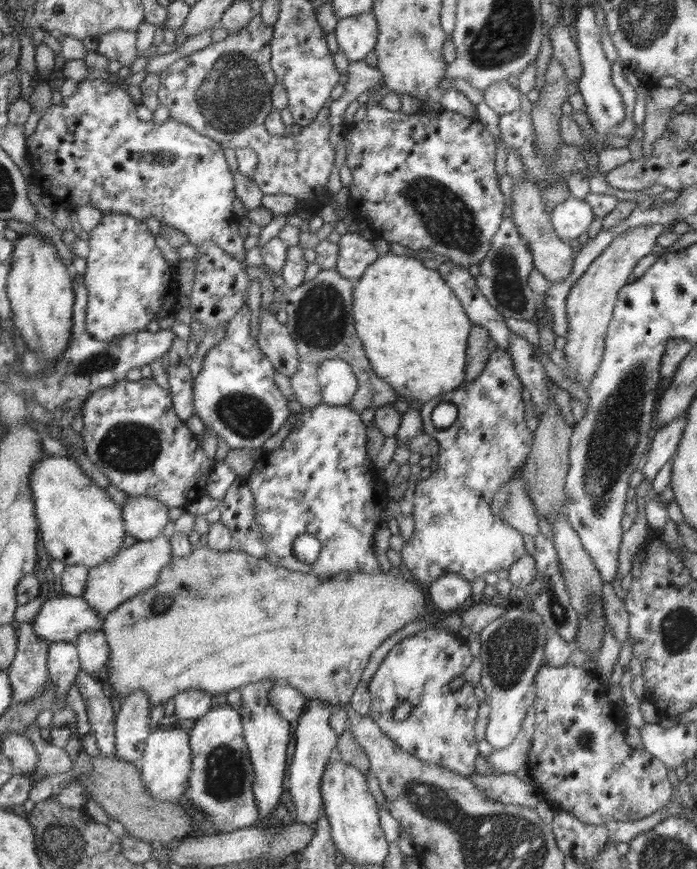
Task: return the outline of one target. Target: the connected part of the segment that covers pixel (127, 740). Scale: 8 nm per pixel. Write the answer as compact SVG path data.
M136 691L125 697L120 705L120 711L115 718L115 756L122 761L139 762L144 752L145 742L150 736L151 727L151 706L148 694L144 691Z

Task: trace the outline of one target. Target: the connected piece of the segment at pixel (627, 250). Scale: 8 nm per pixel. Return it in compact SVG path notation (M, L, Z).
M649 224L625 230L592 261L588 270L573 284L565 304L568 326L564 356L567 367L562 374L568 380L578 382L584 388L591 383L604 353L605 336L618 300L618 291L628 282L628 276L638 260L652 252L656 237L669 228L662 224Z

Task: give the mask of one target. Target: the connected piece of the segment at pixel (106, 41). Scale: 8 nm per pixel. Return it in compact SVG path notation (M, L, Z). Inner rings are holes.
M113 30L98 38L98 48L95 52L106 56L108 61L118 61L122 67L133 66L136 58L136 31Z

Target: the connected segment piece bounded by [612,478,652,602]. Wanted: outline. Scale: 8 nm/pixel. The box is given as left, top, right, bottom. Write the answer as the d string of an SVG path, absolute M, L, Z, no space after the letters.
M644 480L636 488L636 501L638 502L638 518L634 524L622 533L622 542L618 553L618 571L617 578L613 581L613 591L617 594L620 601L626 598L626 591L621 587L623 579L633 568L634 558L637 556L649 533L649 524L647 523L644 497L652 488L652 481Z

